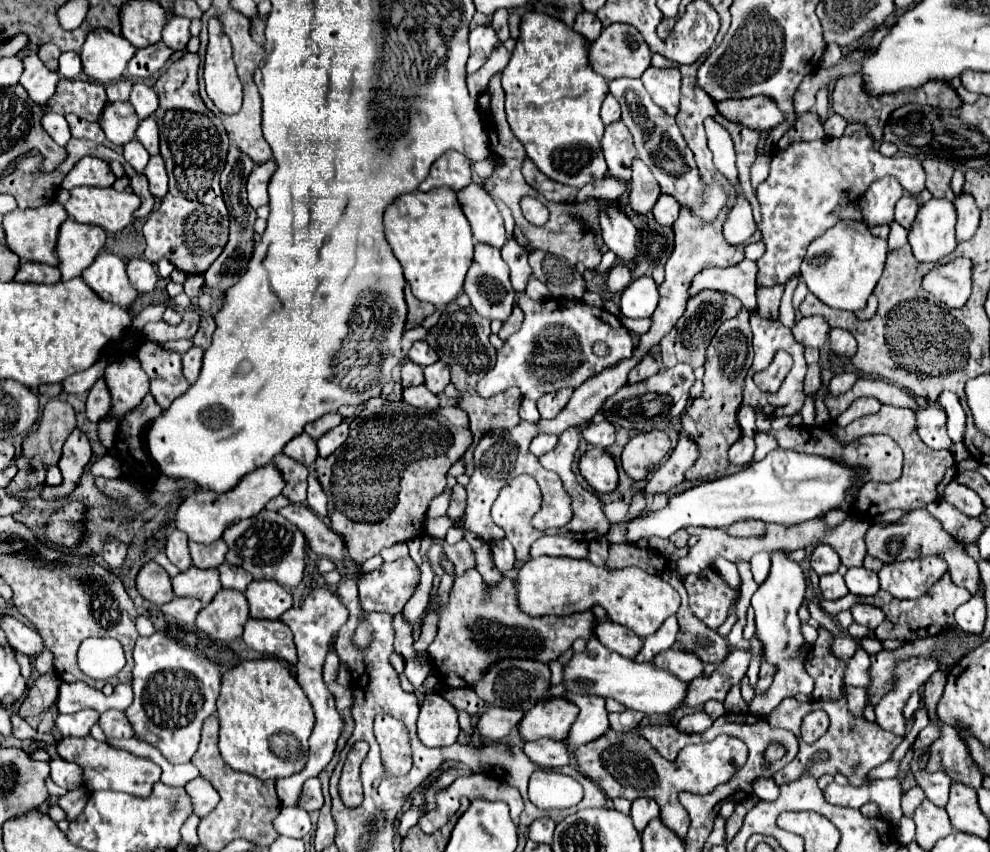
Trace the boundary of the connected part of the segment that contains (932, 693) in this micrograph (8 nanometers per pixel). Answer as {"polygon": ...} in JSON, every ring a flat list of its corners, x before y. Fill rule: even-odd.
{"polygon":[[937,670,925,684,925,708,929,710,929,716,931,716,931,722,937,722,937,714,935,714,935,708,937,708,937,702,943,694,943,688,945,688,945,674,941,670]]}

